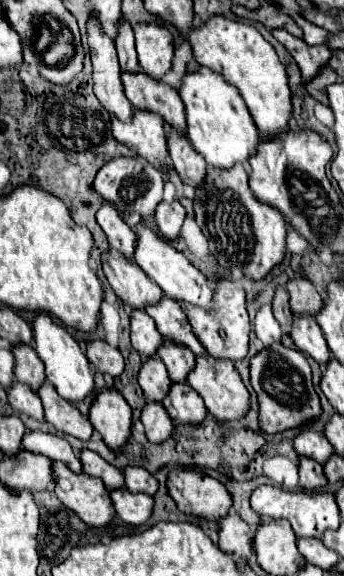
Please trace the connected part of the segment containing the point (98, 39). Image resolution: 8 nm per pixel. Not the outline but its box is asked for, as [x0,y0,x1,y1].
[88,19,134,123]

